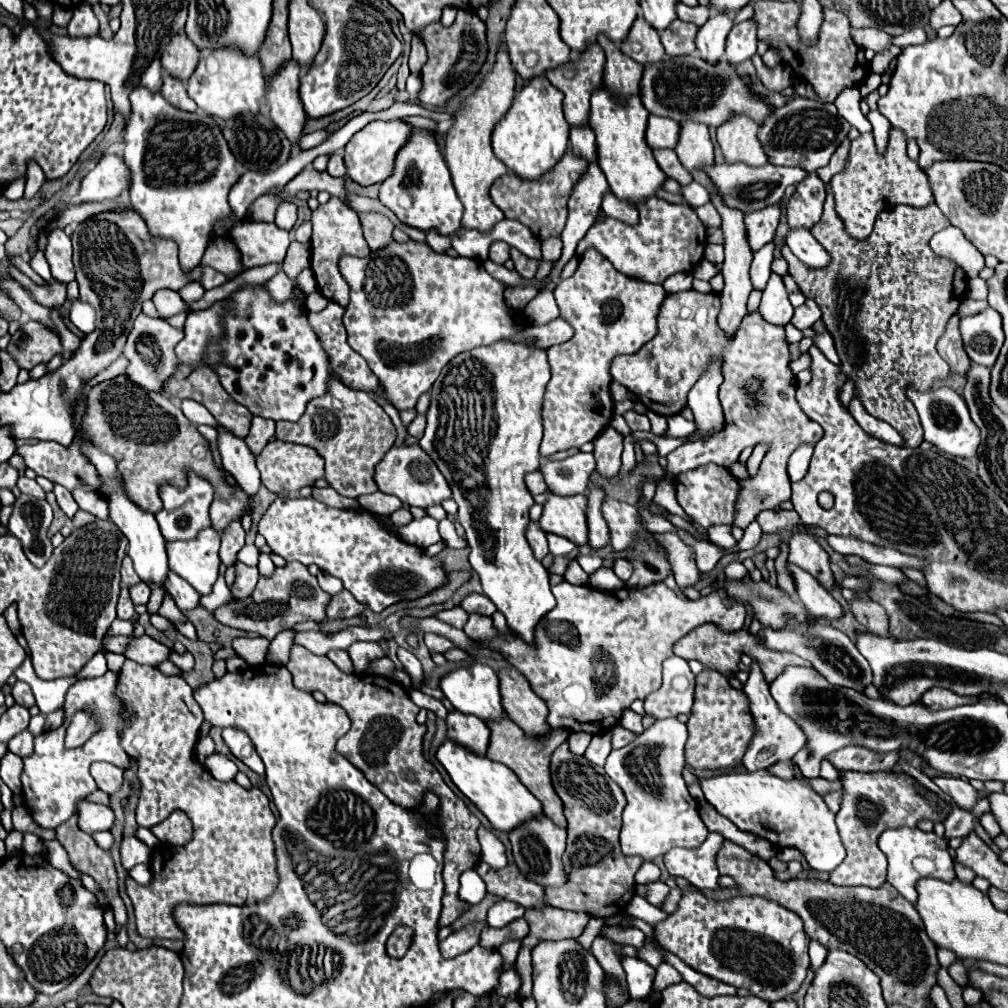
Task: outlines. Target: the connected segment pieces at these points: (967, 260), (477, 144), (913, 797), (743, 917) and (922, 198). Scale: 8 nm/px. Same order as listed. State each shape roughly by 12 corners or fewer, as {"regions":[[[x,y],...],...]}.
{"regions":[[[959,228],[937,232],[929,244],[937,256],[953,260],[969,278],[985,268]],[[505,48],[445,138],[465,206],[463,228],[505,218],[489,188],[507,174],[493,128],[509,112],[515,72]],[[841,772],[839,886],[881,886],[887,828],[953,810],[905,772]],[[685,890],[655,926],[693,970],[767,1002],[809,968],[801,918]],[[893,128],[887,152],[873,136],[851,142],[831,178],[845,232],[865,240],[897,204],[929,206],[933,190]]]}

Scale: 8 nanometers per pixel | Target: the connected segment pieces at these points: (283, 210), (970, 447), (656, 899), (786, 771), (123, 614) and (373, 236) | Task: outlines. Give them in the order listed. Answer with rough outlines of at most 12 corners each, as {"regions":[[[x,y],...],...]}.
{"regions":[[[281,202],[275,214],[275,224],[291,230],[297,220],[297,206]],[[909,388],[923,436],[941,452],[977,456],[981,432],[949,388]],[[665,882],[647,884],[647,900],[653,906],[663,906],[669,896]],[[794,761],[778,762],[767,772],[783,780],[795,777]],[[121,586],[117,616],[131,620],[135,606],[129,600],[129,588]],[[377,212],[361,218],[371,252],[393,240],[395,226]]]}

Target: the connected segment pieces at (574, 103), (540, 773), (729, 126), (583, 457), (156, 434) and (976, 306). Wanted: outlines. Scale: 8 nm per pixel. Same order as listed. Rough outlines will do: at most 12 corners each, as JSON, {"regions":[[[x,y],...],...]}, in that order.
{"regions":[[[599,44],[581,54],[577,74],[547,78],[565,94],[571,126],[589,126],[589,100],[603,86],[605,54]],[[509,718],[489,722],[487,758],[509,766],[543,812],[567,828],[549,760],[567,738],[527,738]],[[737,114],[717,128],[729,164],[769,164],[757,124]],[[579,452],[539,466],[559,496],[583,494],[595,470],[593,454]],[[125,374],[89,388],[83,432],[127,496],[161,510],[187,470],[213,484],[221,534],[255,496],[165,394]],[[965,298],[959,304],[957,314],[969,316],[985,310],[987,300],[973,300]]]}

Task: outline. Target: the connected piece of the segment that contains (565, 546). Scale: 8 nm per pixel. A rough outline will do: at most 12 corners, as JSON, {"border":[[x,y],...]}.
{"border":[[545,534],[553,556],[571,554],[577,548],[573,542]]}

